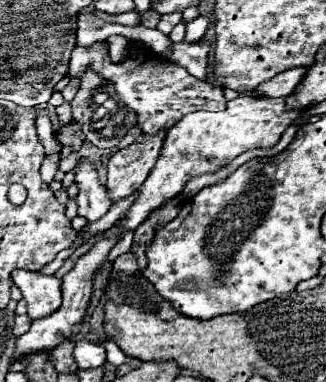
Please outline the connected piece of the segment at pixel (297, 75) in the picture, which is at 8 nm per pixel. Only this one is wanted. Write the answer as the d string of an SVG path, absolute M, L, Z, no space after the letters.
M296 67L296 69L288 69L282 75L276 75L276 79L270 79L268 83L264 83L264 87L260 87L260 91L252 93L256 97L260 95L268 95L268 97L288 97L296 91L296 87L302 83L302 79L306 77L304 67Z

